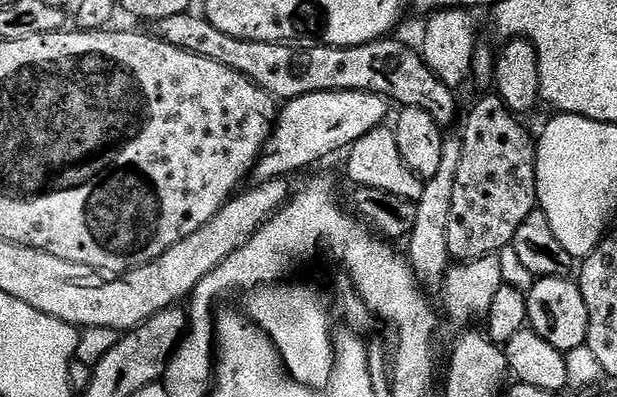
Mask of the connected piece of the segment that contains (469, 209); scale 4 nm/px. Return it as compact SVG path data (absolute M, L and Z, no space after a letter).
M495 94L477 101L467 116L447 228L449 255L454 261L477 260L506 249L527 214L536 209L536 141L518 120Z

